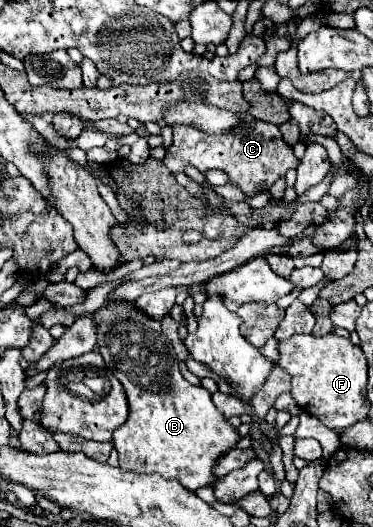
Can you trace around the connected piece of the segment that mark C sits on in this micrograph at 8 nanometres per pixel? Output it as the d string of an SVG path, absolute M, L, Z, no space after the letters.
M245 119L241 121L241 131L233 131L233 135L205 135L205 131L197 131L195 127L175 125L173 145L167 149L163 163L173 175L185 171L187 165L197 167L201 173L221 169L229 175L229 183L239 187L247 197L255 197L269 191L271 185L285 177L289 169L295 169L299 159L295 157L293 147L283 139L277 125L261 119Z

